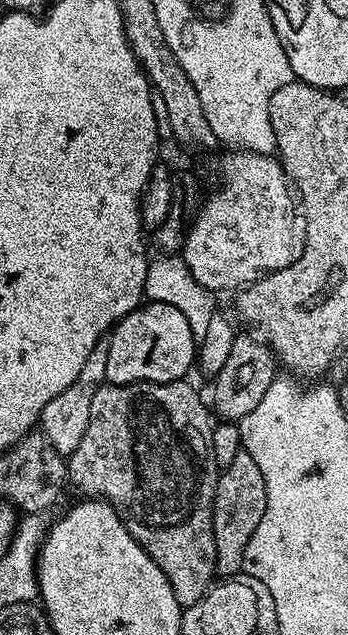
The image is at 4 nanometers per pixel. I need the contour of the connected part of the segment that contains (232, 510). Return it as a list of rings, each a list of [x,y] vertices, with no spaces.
[[[240,452],[233,456],[233,464],[222,467],[213,500],[215,569],[220,575],[234,576],[242,571],[245,548],[249,548],[249,540],[253,540],[253,532],[257,532],[257,524],[261,524],[266,507],[267,493],[261,468],[257,468],[253,456]]]

